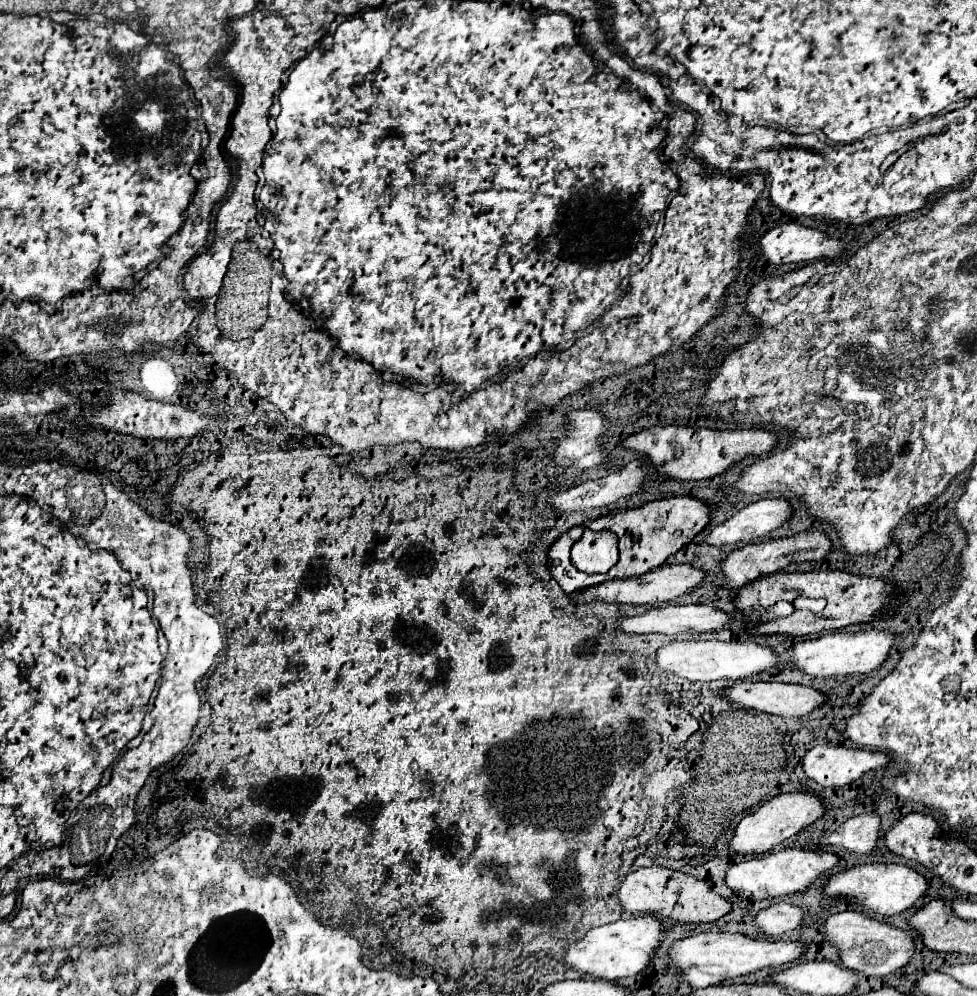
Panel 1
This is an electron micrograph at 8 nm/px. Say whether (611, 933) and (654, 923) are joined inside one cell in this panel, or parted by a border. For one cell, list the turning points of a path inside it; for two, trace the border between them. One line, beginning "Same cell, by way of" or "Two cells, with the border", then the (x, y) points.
Same cell, by way of (611, 932)

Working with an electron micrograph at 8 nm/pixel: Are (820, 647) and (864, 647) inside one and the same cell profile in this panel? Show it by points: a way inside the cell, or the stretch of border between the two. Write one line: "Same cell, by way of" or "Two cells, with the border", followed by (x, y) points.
Same cell, by way of (842, 645)

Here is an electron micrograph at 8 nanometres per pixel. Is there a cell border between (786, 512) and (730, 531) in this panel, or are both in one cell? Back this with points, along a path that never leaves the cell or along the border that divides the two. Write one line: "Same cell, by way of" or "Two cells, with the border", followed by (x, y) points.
Same cell, by way of (736, 527)

